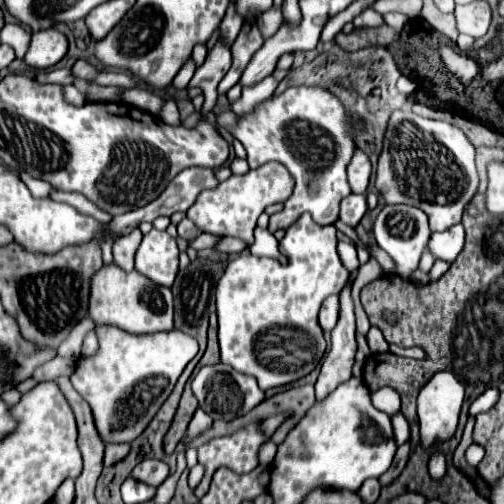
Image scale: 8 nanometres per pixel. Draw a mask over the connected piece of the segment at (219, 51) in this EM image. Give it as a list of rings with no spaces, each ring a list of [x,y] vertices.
[[[218,40],[212,50],[208,50],[208,56],[202,66],[196,68],[196,72],[190,80],[190,86],[198,86],[204,94],[204,110],[212,110],[216,104],[216,86],[224,78],[224,74],[230,70],[232,56],[230,48],[224,44],[224,40]]]

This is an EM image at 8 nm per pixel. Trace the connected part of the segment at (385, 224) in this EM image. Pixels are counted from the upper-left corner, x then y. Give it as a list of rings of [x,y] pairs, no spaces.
[[[384,206],[380,210],[380,214],[376,216],[374,220],[374,228],[372,228],[374,236],[376,236],[376,242],[382,250],[386,250],[394,262],[398,264],[398,274],[400,276],[408,276],[410,272],[414,272],[418,268],[418,262],[422,258],[422,252],[426,250],[428,246],[428,240],[430,240],[430,226],[428,226],[428,216],[414,208],[414,206]]]

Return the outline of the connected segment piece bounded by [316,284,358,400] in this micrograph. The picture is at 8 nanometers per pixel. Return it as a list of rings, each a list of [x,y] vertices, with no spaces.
[[[350,284],[340,292],[340,320],[332,332],[332,346],[322,362],[316,382],[316,400],[324,400],[340,382],[352,376],[352,362],[356,354],[356,324],[354,306],[350,298]]]

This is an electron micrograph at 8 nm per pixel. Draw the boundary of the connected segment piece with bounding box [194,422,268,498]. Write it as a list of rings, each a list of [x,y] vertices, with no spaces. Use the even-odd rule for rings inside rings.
[[[252,422],[252,424],[236,430],[230,436],[212,438],[206,444],[202,444],[198,448],[198,462],[204,464],[206,472],[204,472],[202,482],[194,490],[196,498],[202,498],[208,492],[212,474],[220,466],[226,466],[238,474],[252,472],[260,464],[258,452],[266,440],[268,440],[268,436],[262,432],[260,422]]]

